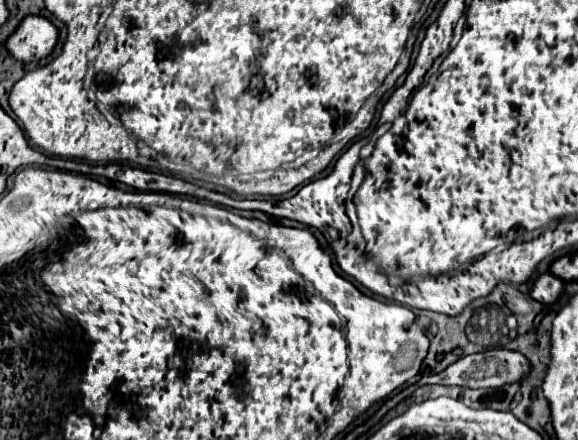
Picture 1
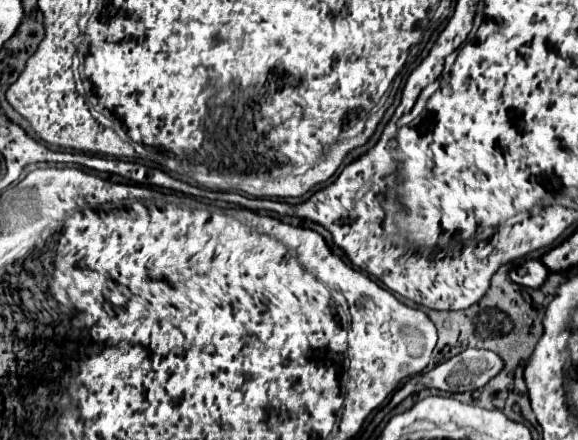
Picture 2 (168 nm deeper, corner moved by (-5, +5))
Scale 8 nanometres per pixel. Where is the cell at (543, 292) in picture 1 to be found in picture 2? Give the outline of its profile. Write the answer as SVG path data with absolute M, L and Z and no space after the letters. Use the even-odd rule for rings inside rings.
M528 260L520 268L510 270L510 278L516 284L526 286L526 288L542 288L548 274L550 274L550 270L540 260Z

